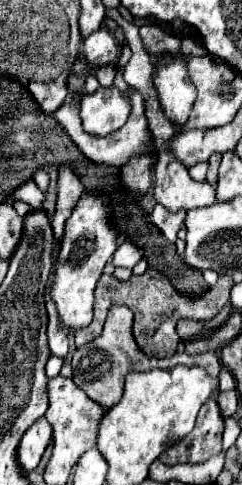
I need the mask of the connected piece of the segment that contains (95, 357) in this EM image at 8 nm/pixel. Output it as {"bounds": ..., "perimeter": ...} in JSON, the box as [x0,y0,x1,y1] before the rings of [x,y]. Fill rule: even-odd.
{"bounds":[72,306,220,408],"perimeter":[[[112,306],[110,310],[108,310],[108,318],[106,318],[106,324],[104,324],[104,332],[96,338],[96,340],[92,340],[92,342],[88,342],[88,344],[84,344],[84,346],[80,346],[80,348],[76,348],[76,352],[74,352],[74,356],[72,356],[72,372],[74,372],[74,382],[86,392],[86,396],[90,398],[90,400],[94,400],[94,402],[98,402],[98,404],[102,404],[102,406],[106,406],[106,408],[110,408],[110,406],[114,406],[118,400],[120,400],[120,396],[122,396],[122,386],[124,386],[124,376],[128,374],[128,372],[134,372],[134,370],[140,370],[140,372],[144,372],[144,370],[152,370],[152,368],[160,368],[160,370],[168,370],[168,368],[174,368],[174,366],[178,366],[178,364],[182,364],[182,366],[204,366],[206,370],[208,370],[208,374],[212,374],[212,376],[218,376],[218,372],[220,372],[220,360],[218,360],[218,356],[216,356],[216,352],[204,352],[204,354],[196,354],[196,356],[190,356],[190,354],[174,354],[174,356],[168,356],[168,358],[150,358],[150,356],[146,356],[140,348],[138,348],[138,344],[134,342],[134,336],[132,336],[132,312],[130,312],[130,308],[126,308],[126,306]]]}

